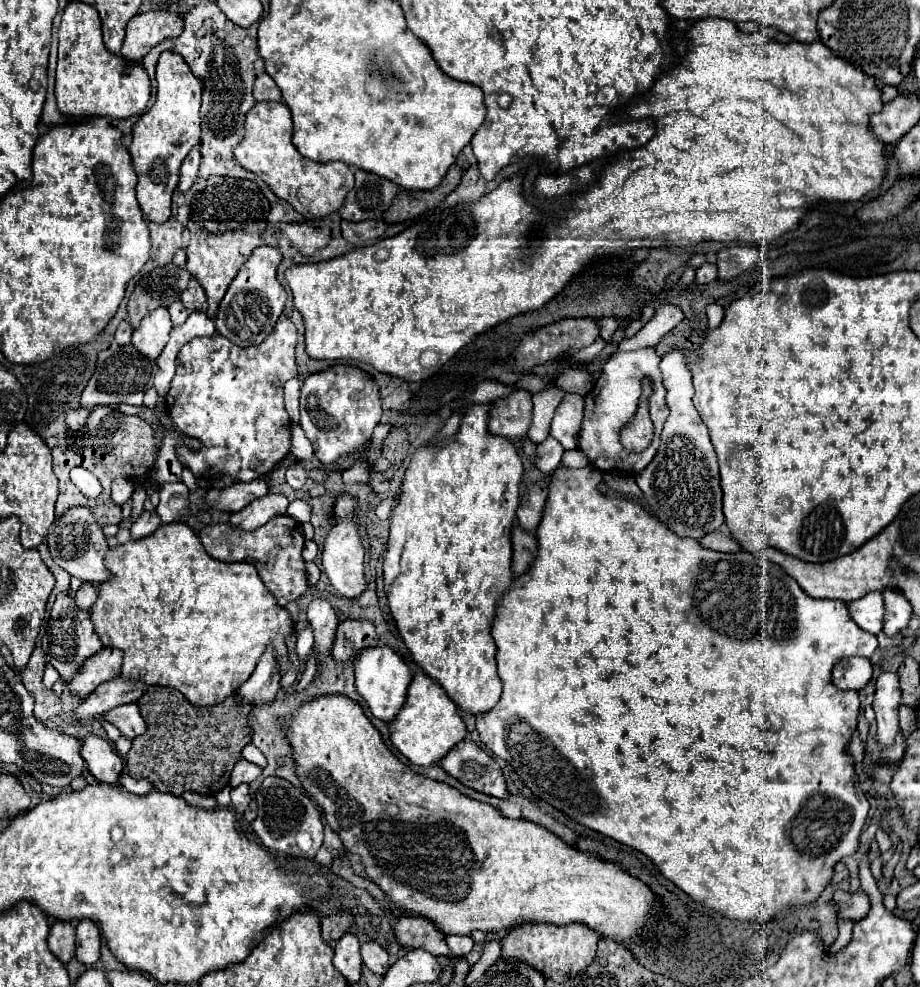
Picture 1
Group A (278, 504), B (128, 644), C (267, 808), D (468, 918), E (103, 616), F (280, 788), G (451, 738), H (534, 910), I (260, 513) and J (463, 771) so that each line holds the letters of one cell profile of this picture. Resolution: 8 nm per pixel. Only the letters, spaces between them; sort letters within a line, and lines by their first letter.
A I
B E
C F
D H
G
J

